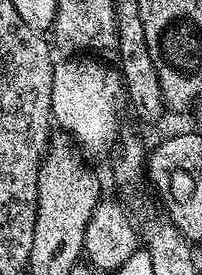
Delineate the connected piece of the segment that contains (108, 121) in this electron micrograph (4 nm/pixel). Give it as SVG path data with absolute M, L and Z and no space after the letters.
M72 55L74 57L62 61L57 60L53 69L52 81L52 109L51 116L57 126L74 138L81 150L87 154L96 155L106 152L115 146L120 133L120 111L125 102L125 86L122 84L121 72L117 68L110 68L90 57L90 55Z

